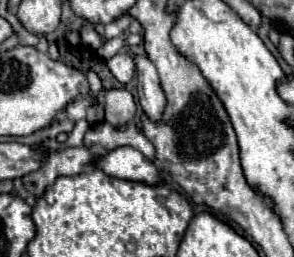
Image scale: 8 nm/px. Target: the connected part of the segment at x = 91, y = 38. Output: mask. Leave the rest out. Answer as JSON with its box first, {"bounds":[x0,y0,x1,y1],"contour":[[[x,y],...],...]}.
{"bounds":[80,23,102,49],"contour":[[[86,23],[86,25],[84,25],[84,29],[80,31],[80,37],[82,37],[82,45],[86,45],[86,47],[90,47],[90,49],[98,49],[98,47],[102,45],[96,25]]]}

